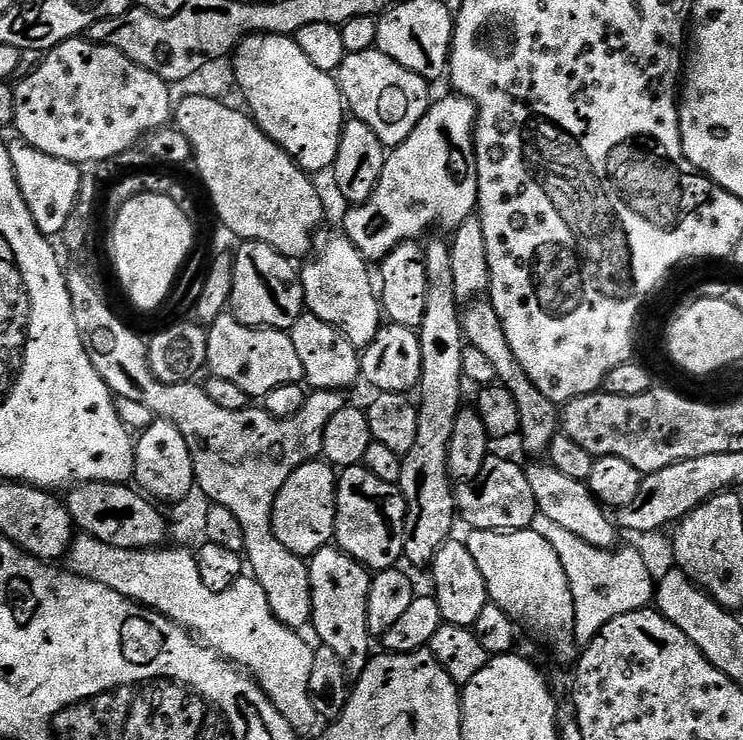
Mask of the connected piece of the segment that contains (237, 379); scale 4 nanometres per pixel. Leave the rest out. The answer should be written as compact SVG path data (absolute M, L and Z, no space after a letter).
M225 314L219 316L208 329L208 363L207 371L218 378L226 378L226 382L234 382L241 390L246 390L249 398L263 398L276 387L287 384L300 384L304 379L302 361L298 359L298 350L294 350L294 342L287 331L278 328L251 328L238 322L235 316Z

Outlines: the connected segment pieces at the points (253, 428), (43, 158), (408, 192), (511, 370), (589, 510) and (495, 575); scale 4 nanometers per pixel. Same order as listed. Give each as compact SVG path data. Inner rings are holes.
M84 272L67 273L68 293L72 299L74 322L78 322L78 330L82 342L86 346L86 354L90 354L90 362L94 362L94 370L106 382L112 395L130 402L142 402L153 417L174 422L178 430L182 430L182 438L186 438L186 446L190 446L190 458L194 462L196 488L209 496L209 501L218 506L226 506L234 518L238 518L238 526L242 526L244 539L243 559L250 569L251 579L262 586L266 594L266 602L270 602L270 610L278 622L282 622L293 630L304 630L312 623L312 599L310 598L310 578L305 557L295 556L272 532L272 511L274 502L286 486L290 474L304 464L317 459L324 451L324 435L326 426L330 426L330 418L338 414L346 406L345 393L313 391L307 397L304 405L293 416L272 416L263 407L249 406L242 410L222 410L204 392L199 383L163 384L148 368L148 345L145 337L131 332L114 313L108 309L108 304L92 289L88 276Z
M19 138L9 139L7 146L20 193L30 210L30 218L34 218L38 230L44 236L59 237L66 226L66 218L70 218L74 210L74 202L78 202L81 165L71 164L62 158L50 158L50 154L42 154L42 150L34 150L34 146Z
M459 94L444 96L440 101L429 103L428 113L418 122L418 126L398 147L388 152L388 161L382 170L382 178L370 194L365 204L358 204L347 209L344 216L343 235L354 242L354 246L369 262L379 262L387 258L399 244L419 241L420 235L427 228L437 224L440 228L454 230L466 218L477 211L480 195L478 194L478 166L476 165L476 110L472 100ZM419 172L428 175L428 184L432 188L416 188L420 184Z
M488 298L473 299L463 309L462 323L465 341L474 350L482 350L485 358L494 365L497 381L510 390L510 394L514 394L514 402L518 402L519 435L524 438L525 450L530 454L543 455L560 430L558 405L546 398L546 394L542 394L534 382L530 382L526 370L522 370L518 358L514 358L514 350L510 350L510 342L506 342L506 330L502 326L497 305L493 301L491 304Z
M547 462L527 465L524 473L530 482L530 490L534 490L534 502L539 515L550 518L550 522L563 526L565 530L570 530L570 534L578 534L578 538L582 538L582 542L590 542L590 546L611 549L617 547L617 525L604 505L592 495L585 481L566 478L566 474L561 474L553 464Z
M472 530L467 533L466 543L474 562L478 562L478 570L482 570L482 578L486 578L486 590L491 603L506 610L509 618L516 621L521 629L541 636L552 647L552 652L562 663L571 665L578 656L578 645L574 634L574 594L570 594L570 582L566 578L566 570L562 570L562 562L558 562L558 554L554 554L554 546L542 538L542 534L531 530L518 532L481 532Z

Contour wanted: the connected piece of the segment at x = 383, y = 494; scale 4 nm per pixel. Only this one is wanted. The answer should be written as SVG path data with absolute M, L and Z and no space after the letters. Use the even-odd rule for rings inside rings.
M363 466L343 469L336 482L336 521L332 531L335 547L373 573L397 567L404 555L407 509L397 485L374 478Z

